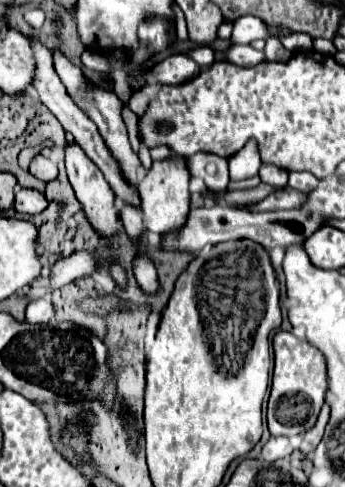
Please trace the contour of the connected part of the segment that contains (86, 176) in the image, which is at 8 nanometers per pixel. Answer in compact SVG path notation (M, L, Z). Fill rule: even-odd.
M67 144L67 148L65 148L65 168L67 168L69 182L75 190L75 198L81 202L89 224L95 228L95 232L101 238L109 238L109 240L117 238L121 224L119 224L119 212L115 208L115 194L113 194L111 186L107 184L107 180L103 178L101 170L87 158L87 154L83 154L83 150L77 144Z

